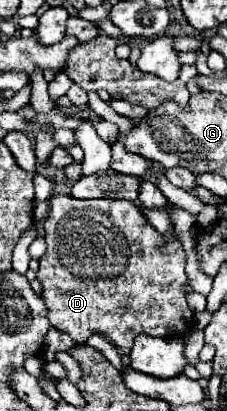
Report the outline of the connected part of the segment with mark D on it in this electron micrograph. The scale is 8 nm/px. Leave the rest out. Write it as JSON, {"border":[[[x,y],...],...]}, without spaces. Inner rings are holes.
{"border":[[[54,194],[50,198],[50,214],[44,220],[44,240],[48,244],[46,254],[40,258],[40,270],[36,274],[38,282],[42,284],[42,298],[46,302],[48,308],[48,320],[54,328],[58,328],[60,332],[66,332],[74,342],[82,344],[92,332],[102,332],[106,334],[120,352],[130,354],[132,350],[132,342],[138,334],[148,334],[148,336],[158,336],[158,338],[172,338],[184,330],[192,328],[192,320],[194,320],[194,312],[188,308],[186,298],[182,294],[182,286],[186,284],[186,274],[184,274],[184,266],[186,266],[186,256],[184,256],[184,248],[180,242],[164,242],[162,234],[152,228],[146,220],[146,216],[142,214],[140,208],[136,208],[134,202],[124,202],[124,200],[110,200],[110,198],[100,198],[100,200],[76,200],[72,196],[66,194]]]}

